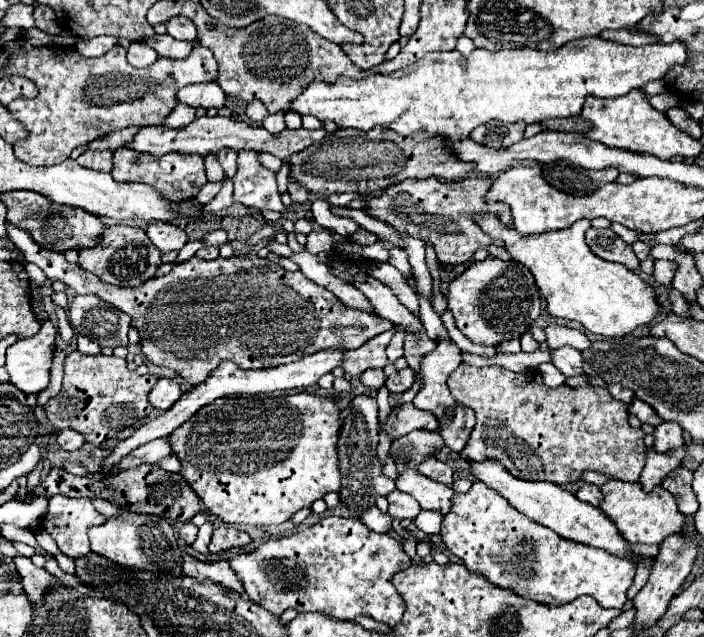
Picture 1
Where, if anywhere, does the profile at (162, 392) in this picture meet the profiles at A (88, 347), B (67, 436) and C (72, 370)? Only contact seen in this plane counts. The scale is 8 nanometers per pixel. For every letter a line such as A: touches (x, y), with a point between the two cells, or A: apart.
A: apart
B: apart
C: touches (148, 396)

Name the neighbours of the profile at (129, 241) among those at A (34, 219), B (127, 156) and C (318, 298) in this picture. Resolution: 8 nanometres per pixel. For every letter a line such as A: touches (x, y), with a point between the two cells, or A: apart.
A: touches (95, 243)
B: apart
C: touches (112, 284)

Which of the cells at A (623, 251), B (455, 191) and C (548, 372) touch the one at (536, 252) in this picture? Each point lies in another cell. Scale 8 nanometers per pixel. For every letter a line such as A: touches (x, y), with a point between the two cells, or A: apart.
A: touches (604, 258)
B: touches (486, 232)
C: apart

